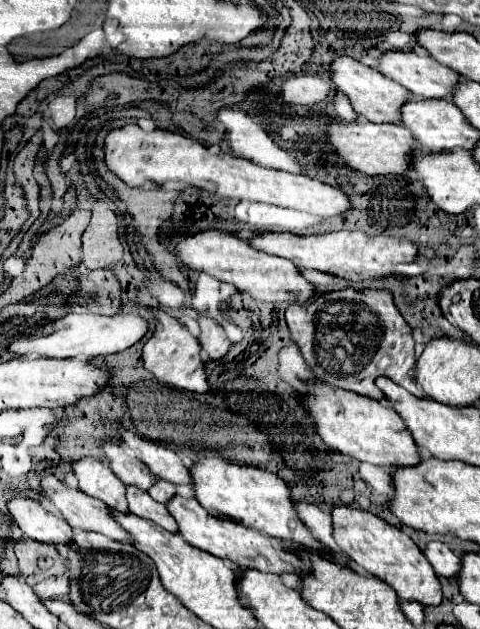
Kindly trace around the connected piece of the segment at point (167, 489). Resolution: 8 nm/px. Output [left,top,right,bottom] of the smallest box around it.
[149,477,175,503]

